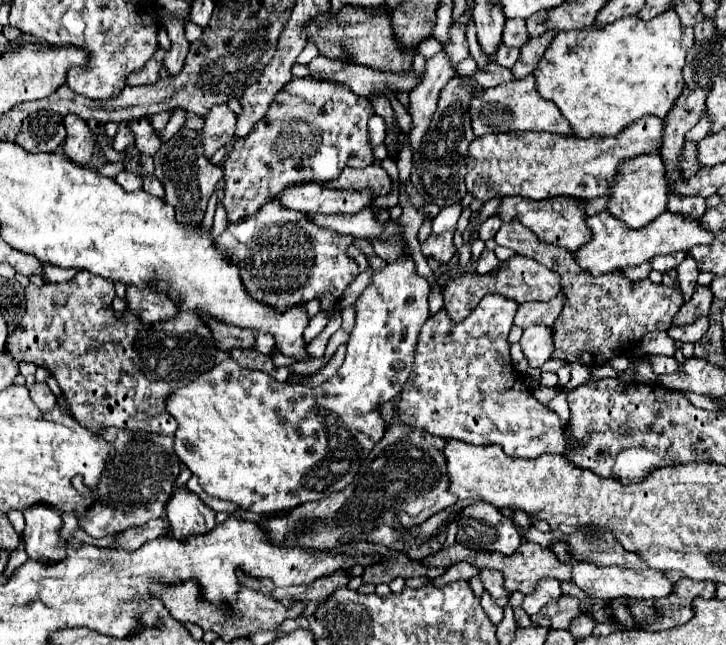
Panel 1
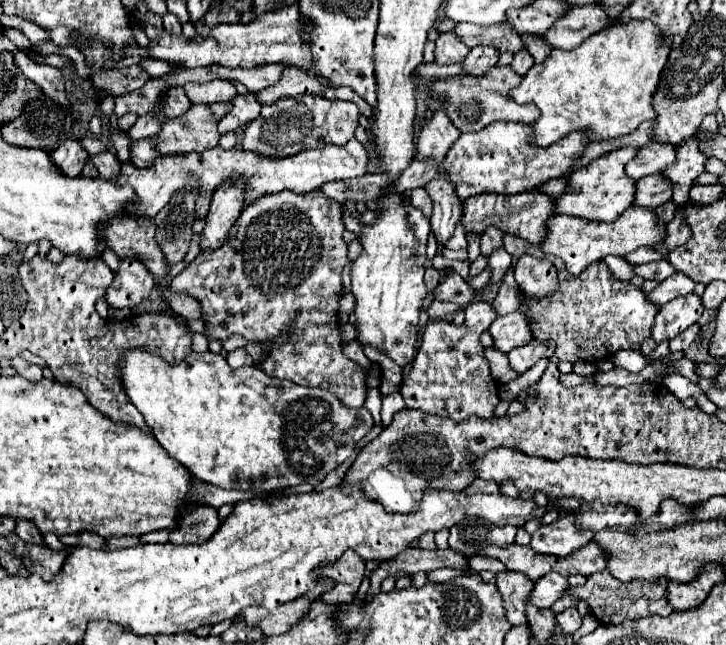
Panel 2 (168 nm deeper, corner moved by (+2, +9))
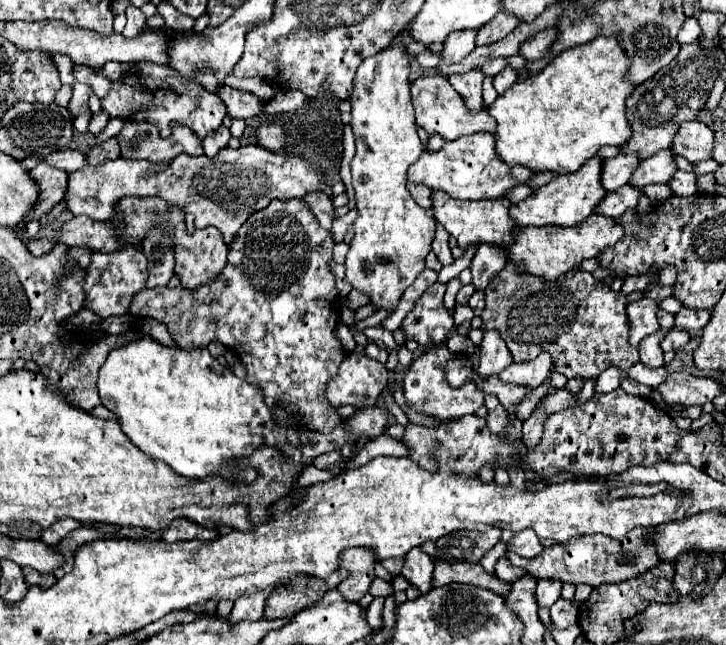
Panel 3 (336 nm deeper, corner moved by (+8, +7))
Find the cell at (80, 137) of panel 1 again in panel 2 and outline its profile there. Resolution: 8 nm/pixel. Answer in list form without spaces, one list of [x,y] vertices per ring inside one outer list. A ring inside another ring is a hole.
[[[67,139],[63,147],[57,147],[49,157],[53,159],[53,165],[63,171],[63,175],[77,177],[87,161],[87,151],[81,147],[79,139]]]

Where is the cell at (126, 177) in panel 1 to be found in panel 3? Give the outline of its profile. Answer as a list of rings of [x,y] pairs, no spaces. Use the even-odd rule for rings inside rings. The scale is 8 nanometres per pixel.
[[[65,149],[65,151],[51,153],[45,161],[47,161],[49,165],[55,165],[55,167],[65,169],[65,171],[69,171],[69,173],[73,173],[73,171],[77,171],[79,167],[87,165],[87,157],[85,157],[85,153],[75,151],[75,149]]]

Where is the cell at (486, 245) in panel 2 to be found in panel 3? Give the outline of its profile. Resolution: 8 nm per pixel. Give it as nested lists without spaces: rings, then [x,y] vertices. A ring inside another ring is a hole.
[[[479,243],[475,257],[471,261],[475,289],[485,289],[491,277],[495,277],[499,269],[503,269],[505,261],[507,261],[507,249],[503,249],[501,245]]]

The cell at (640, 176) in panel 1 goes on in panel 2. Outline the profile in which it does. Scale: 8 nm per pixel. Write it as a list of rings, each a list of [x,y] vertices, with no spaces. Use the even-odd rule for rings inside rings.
[[[635,147],[617,149],[601,155],[583,169],[569,175],[563,195],[555,199],[553,215],[573,215],[589,221],[615,221],[625,209],[633,205],[635,199],[635,181],[625,175],[625,163],[633,159],[635,153],[637,153]]]

